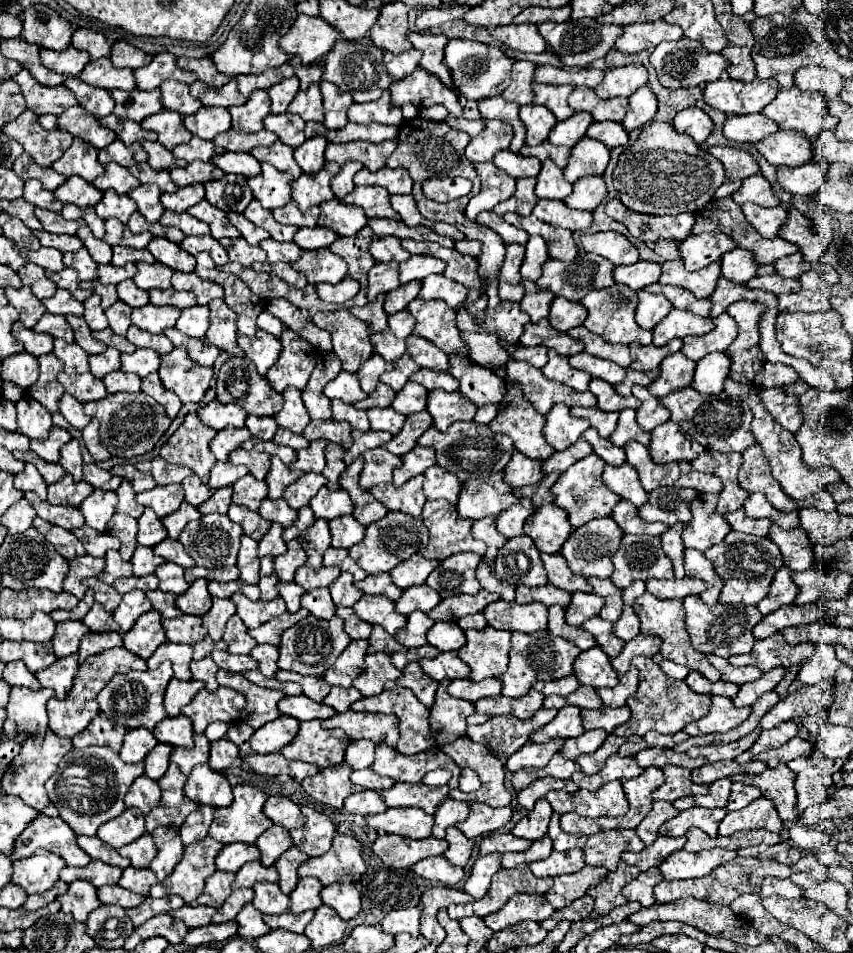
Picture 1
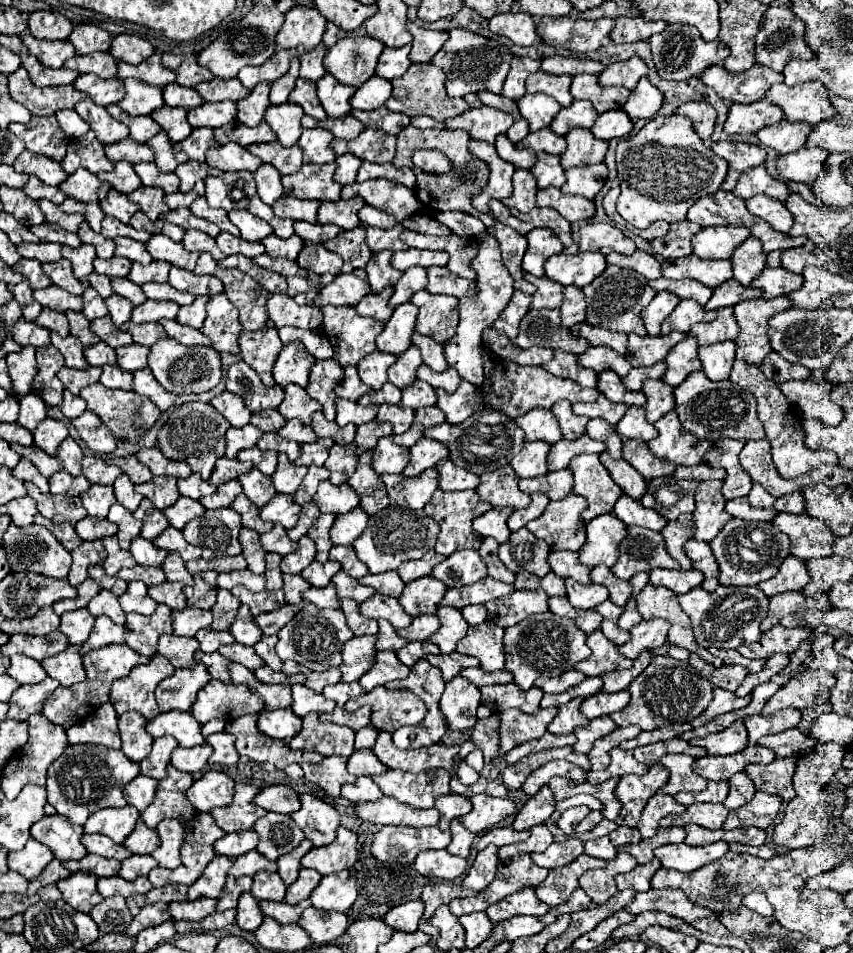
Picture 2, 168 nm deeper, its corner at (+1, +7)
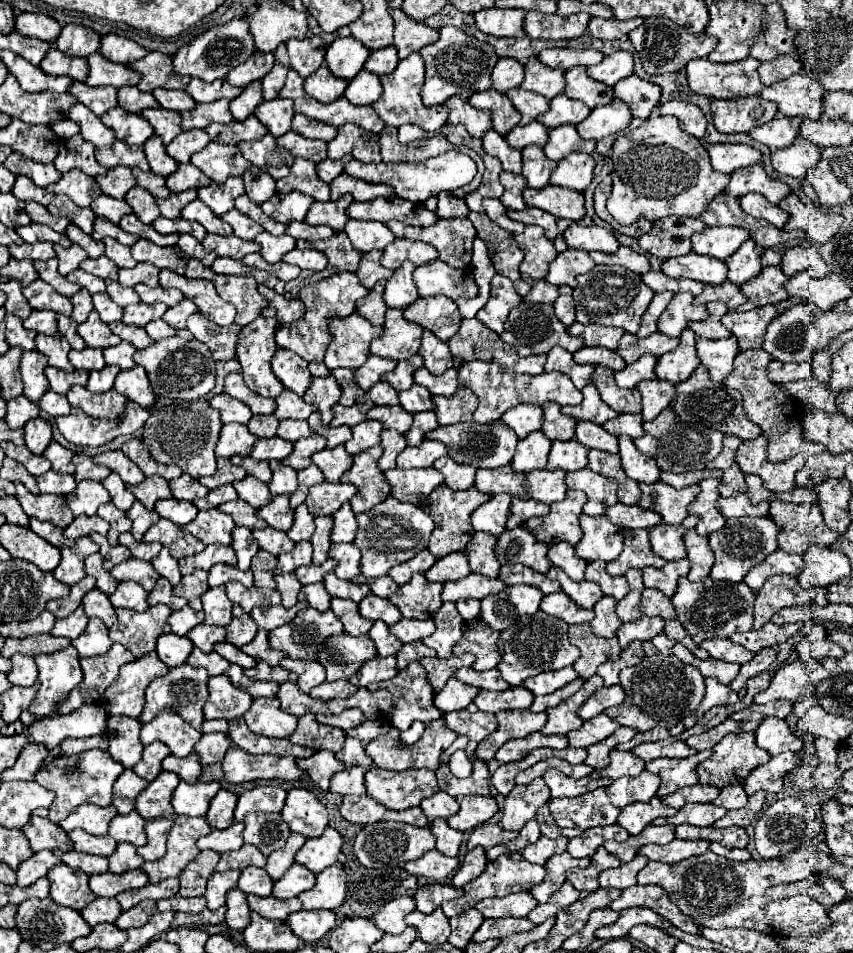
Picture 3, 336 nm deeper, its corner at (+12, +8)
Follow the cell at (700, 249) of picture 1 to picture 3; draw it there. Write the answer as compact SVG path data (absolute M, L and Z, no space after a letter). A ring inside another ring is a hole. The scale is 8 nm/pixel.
M732 226L704 228L702 232L696 232L692 236L692 250L696 254L708 254L724 260L728 254L734 254L748 238L750 232L744 228L732 228Z

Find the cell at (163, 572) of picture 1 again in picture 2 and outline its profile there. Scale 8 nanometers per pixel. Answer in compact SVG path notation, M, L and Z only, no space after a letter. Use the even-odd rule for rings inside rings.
M169 553L161 565L161 569L165 571L167 581L179 581L183 585L191 585L193 577L187 573L183 559L177 553Z

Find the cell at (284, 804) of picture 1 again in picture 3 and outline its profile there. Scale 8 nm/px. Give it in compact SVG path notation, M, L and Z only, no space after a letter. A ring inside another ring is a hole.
M256 786L246 790L238 798L238 806L234 810L234 820L242 822L250 812L280 812L286 800L286 790L278 786Z

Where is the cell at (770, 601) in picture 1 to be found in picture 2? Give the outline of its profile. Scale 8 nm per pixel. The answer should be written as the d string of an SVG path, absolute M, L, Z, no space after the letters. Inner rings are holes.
M789 555L775 577L771 577L769 581L763 581L759 583L757 587L767 595L767 597L773 597L773 595L779 595L779 593L789 593L789 591L801 591L805 585L809 583L809 573L803 565L801 559Z

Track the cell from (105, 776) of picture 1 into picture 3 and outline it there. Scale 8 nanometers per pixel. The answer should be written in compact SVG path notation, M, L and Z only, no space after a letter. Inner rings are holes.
M90 750L90 752L84 752L82 756L72 756L72 758L60 756L60 758L56 758L52 764L40 768L40 772L36 772L34 780L40 786L56 792L56 800L50 806L48 820L60 822L60 820L64 820L64 816L68 816L80 804L110 806L112 804L112 784L122 772L124 772L124 766L114 762L108 752Z

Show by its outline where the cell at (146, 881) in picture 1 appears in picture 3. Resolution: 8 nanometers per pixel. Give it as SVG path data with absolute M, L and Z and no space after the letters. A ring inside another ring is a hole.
M120 842L118 848L112 852L112 856L108 856L108 860L110 860L110 872L114 874L122 874L134 868L140 868L144 864L144 860L136 852L136 846L128 842Z

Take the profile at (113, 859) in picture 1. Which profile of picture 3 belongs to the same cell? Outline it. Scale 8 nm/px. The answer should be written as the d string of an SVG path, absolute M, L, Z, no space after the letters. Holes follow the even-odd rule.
M72 830L70 840L74 842L74 850L86 852L86 854L100 854L100 856L110 856L116 850L116 840L110 836L92 836L84 830Z

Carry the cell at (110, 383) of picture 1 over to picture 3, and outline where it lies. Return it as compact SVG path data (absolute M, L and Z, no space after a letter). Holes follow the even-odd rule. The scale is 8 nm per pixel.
M104 366L102 370L92 370L86 388L92 392L98 392L98 394L108 392L114 386L118 372L120 372L120 368L116 368L116 366Z

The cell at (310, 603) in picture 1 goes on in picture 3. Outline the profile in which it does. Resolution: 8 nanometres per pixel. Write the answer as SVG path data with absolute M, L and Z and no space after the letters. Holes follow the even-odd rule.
M318 582L318 584L310 584L310 586L302 586L300 594L298 594L298 600L306 600L312 608L324 612L330 608L330 594L326 592L324 584Z

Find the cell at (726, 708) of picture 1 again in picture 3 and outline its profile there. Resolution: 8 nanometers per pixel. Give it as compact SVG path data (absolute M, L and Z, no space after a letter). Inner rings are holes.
M706 678L706 696L700 702L700 706L696 708L696 718L704 716L706 710L710 710L712 706L722 706L722 704L734 704L738 700L742 700L746 694L746 688L734 692L730 686L720 684L716 678Z

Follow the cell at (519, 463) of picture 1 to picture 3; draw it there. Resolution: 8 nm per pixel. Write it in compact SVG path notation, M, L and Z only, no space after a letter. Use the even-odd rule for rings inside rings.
M540 430L532 432L530 436L526 436L524 440L518 442L516 454L510 462L510 466L516 472L532 472L532 470L540 470L546 468L546 458L550 452L552 440L548 440Z

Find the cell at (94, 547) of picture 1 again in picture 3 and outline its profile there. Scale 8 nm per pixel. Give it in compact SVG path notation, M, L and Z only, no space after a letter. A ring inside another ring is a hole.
M76 516L74 522L64 530L64 536L68 540L78 540L80 536L88 536L90 532L98 532L98 534L108 534L110 526L106 520L102 520L100 516Z

